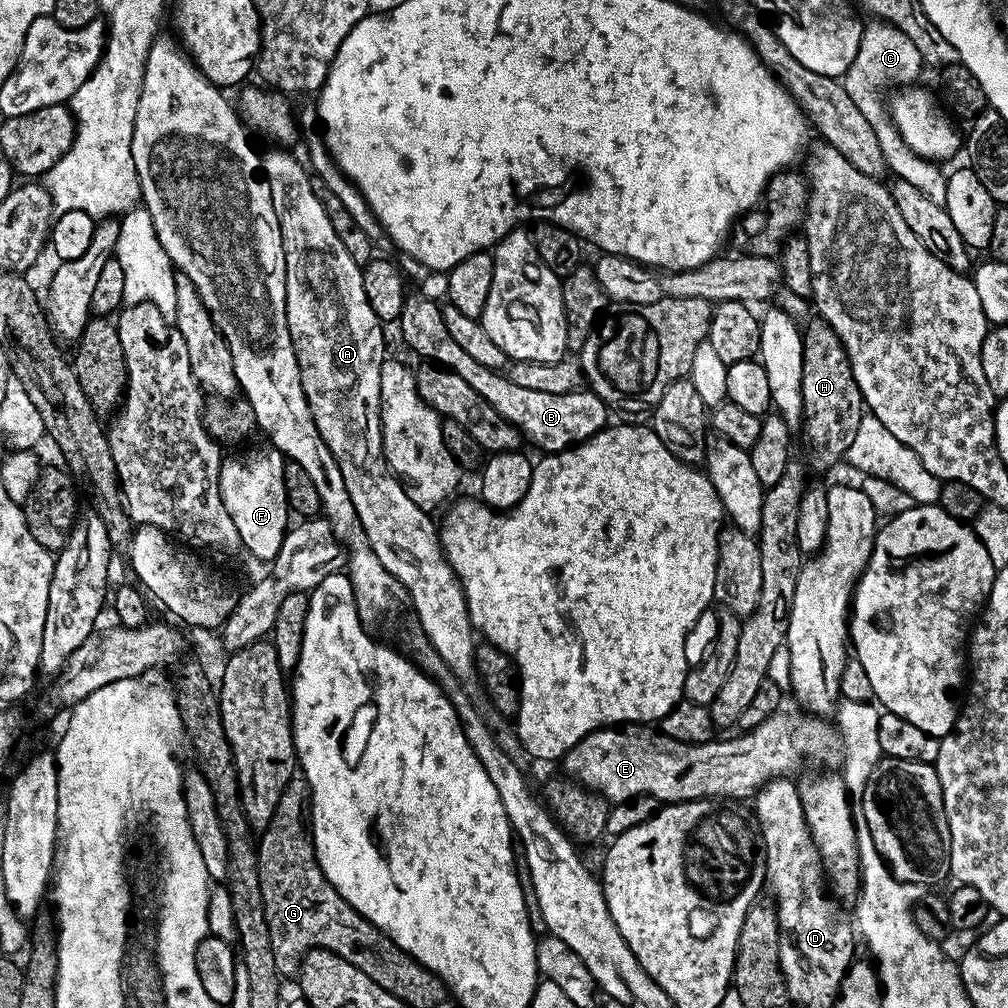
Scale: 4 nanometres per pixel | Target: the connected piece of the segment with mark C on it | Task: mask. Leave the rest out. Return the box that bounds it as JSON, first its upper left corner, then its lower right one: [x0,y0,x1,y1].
[842,22,946,204]

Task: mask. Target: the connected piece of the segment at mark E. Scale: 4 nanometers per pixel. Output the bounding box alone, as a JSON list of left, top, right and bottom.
[563,710,821,805]

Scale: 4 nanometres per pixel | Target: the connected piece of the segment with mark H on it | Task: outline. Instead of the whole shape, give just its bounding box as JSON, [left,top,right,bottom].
[802,318,866,468]

